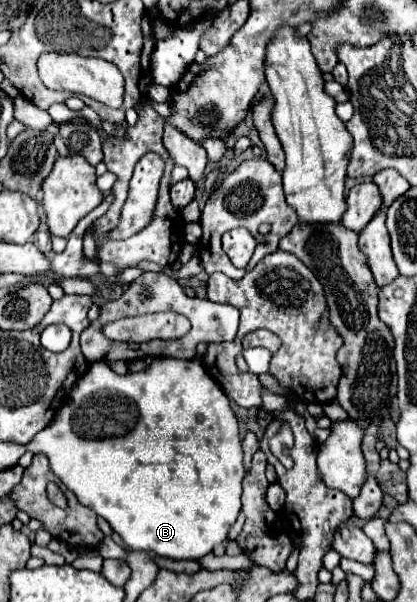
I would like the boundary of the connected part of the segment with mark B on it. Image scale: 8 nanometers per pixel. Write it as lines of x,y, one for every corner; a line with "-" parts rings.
198,358
192,360
154,360
146,370
130,372
124,376
118,376
106,362
94,362
90,364
88,372
74,384
70,392
72,402
62,406
58,414
54,416
52,424
38,432
26,448
30,452
44,452
50,460
50,470
72,490
80,504
92,508
98,516
106,518
108,524
116,534
120,534
122,542
126,544
128,552
150,552
164,558
174,560
198,560
212,552
214,546
222,544
228,536
228,530
238,518
240,512
240,494
242,494
242,478
246,474
242,464
242,444
238,436
238,420
236,414
230,408
230,400
216,384
208,372
204,370
204,364

